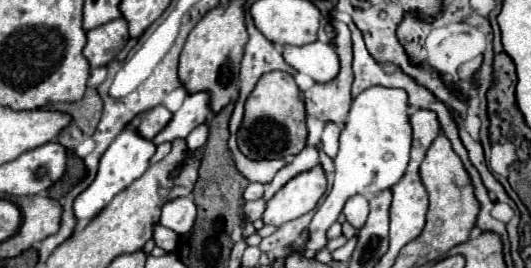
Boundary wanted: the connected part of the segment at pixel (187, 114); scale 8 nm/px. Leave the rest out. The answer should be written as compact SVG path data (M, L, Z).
M193 92L187 94L183 106L173 114L171 122L153 138L155 144L173 142L177 138L185 138L193 128L205 124L211 118L207 112L207 92Z

